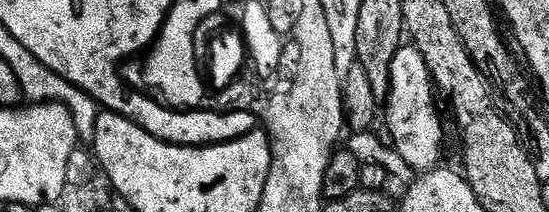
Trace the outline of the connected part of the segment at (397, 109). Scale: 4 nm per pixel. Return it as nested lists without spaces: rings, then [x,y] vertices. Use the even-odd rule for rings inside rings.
[[[404,46],[393,58],[391,71],[391,93],[385,101],[387,128],[391,131],[390,143],[393,151],[403,159],[404,165],[415,174],[432,171],[440,167],[439,160],[439,116],[435,113],[437,96],[433,91],[431,75],[425,66],[425,58],[414,46]]]

